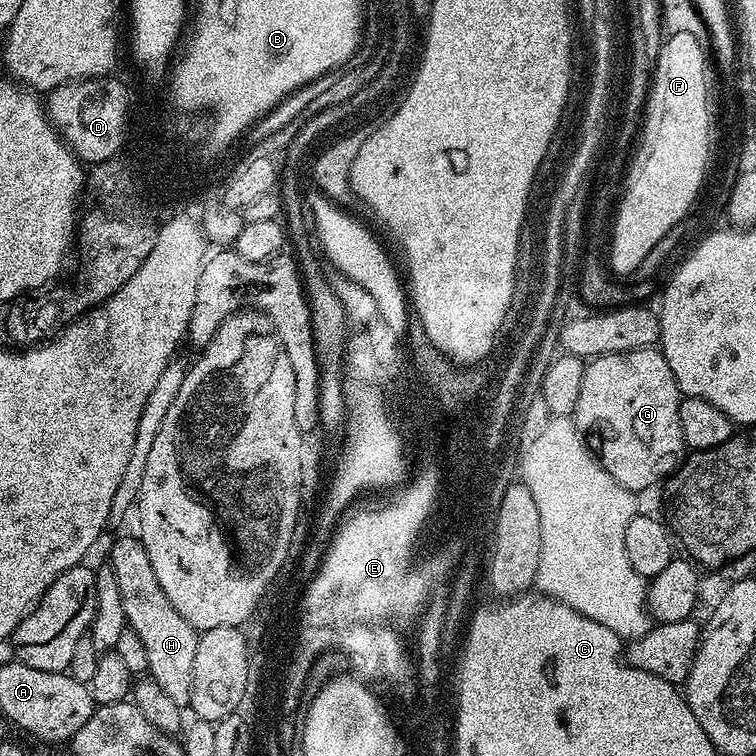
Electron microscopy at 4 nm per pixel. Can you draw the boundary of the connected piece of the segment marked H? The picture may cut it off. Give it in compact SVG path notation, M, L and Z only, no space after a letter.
M132 534L132 536L118 537L112 544L112 553L109 554L107 563L114 570L114 578L118 578L118 590L122 594L122 610L128 619L128 627L138 634L146 648L146 657L149 658L147 675L162 688L163 693L171 701L181 706L190 705L190 690L192 689L192 679L194 678L194 650L196 649L196 637L198 635L197 629L192 628L190 622L186 622L186 618L182 618L182 614L178 614L178 610L174 610L174 606L170 606L170 598L166 598L166 594L162 594L162 586L158 586L158 578L154 578L154 566L150 566L150 558L146 555L146 546L142 546L139 535Z

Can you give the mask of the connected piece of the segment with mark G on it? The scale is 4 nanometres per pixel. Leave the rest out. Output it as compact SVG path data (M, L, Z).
M659 347L593 356L584 366L574 423L586 437L589 449L610 474L610 478L614 478L614 482L618 482L629 492L637 494L645 490L646 486L667 481L681 464L686 452L680 421L681 399L680 387L676 385L674 374Z

